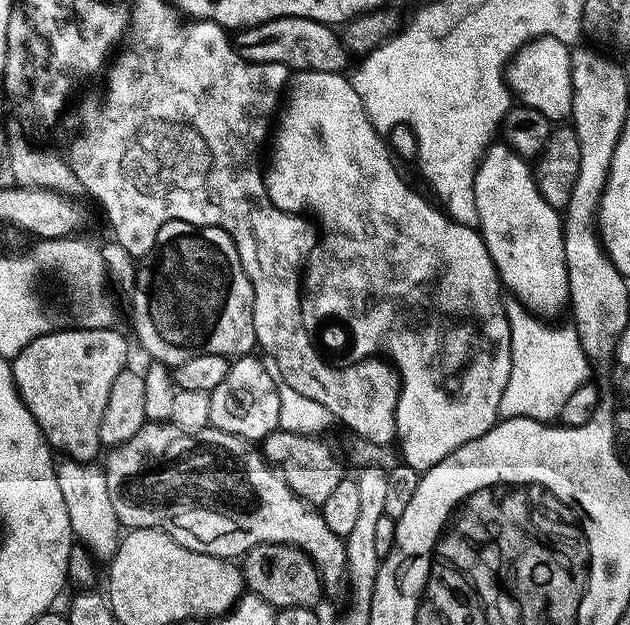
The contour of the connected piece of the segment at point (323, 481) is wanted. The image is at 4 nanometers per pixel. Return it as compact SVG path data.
M279 429L271 431L262 440L262 454L284 478L288 491L297 499L303 499L312 505L324 503L326 497L340 484L342 472L336 455L324 437L290 433Z

